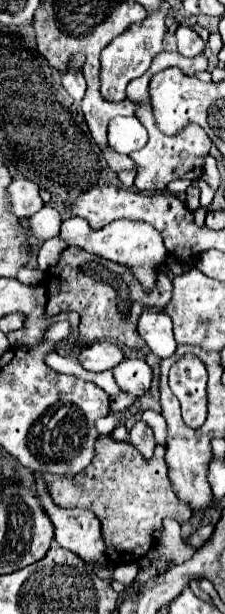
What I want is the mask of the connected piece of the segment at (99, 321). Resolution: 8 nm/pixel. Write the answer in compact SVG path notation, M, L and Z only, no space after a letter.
M65 248L59 256L59 262L45 270L45 288L47 316L55 316L65 310L73 310L81 316L79 336L75 340L77 346L87 346L93 342L117 342L127 348L145 346L145 342L137 334L137 320L141 312L161 312L171 300L173 292L171 280L165 274L159 274L153 294L147 296L147 292L141 290L131 270L125 270L125 266L119 266L117 262L103 260L95 254L87 254L79 248Z

